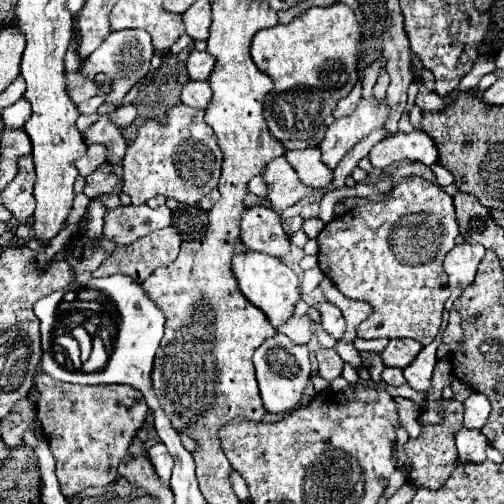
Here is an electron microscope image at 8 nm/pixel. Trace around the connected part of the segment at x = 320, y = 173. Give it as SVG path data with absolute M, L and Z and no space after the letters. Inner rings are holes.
M319 147L287 149L285 159L297 171L301 181L311 185L311 187L327 187L333 179L333 171L329 167L325 167L321 161Z

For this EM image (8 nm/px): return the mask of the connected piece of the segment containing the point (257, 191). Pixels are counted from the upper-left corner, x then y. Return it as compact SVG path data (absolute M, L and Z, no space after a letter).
M253 177L253 179L249 181L249 191L251 191L253 195L261 197L261 199L267 199L267 185L263 183L261 177Z

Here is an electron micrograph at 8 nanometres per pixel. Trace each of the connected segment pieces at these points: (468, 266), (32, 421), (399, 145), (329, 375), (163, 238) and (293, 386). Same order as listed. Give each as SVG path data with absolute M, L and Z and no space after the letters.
M463 243L463 245L455 245L445 261L443 261L443 267L449 275L449 289L451 289L451 297L445 305L445 313L443 313L443 323L441 323L441 329L447 327L447 319L449 319L449 311L453 307L453 301L461 295L461 291L465 287L469 287L475 279L475 273L477 273L477 265L479 261L483 259L485 255L485 247L481 245L469 245L469 243Z
M29 397L21 399L14 405L11 413L1 420L1 437L7 447L13 449L13 447L23 445L25 429L37 425L35 415L37 415L37 409Z
M413 129L411 133L399 131L379 141L371 149L369 159L373 167L379 167L379 169L397 165L401 161L419 161L423 165L433 165L437 161L437 147L433 139L429 139L429 135L423 131L417 131L417 129Z
M319 349L317 361L319 361L319 373L327 381L333 381L335 377L341 375L343 361L341 361L341 357L333 349Z
M173 227L153 231L147 237L141 237L129 245L117 247L93 277L107 277L113 273L131 275L137 281L145 281L159 265L171 263L179 255L181 237Z
M275 333L273 337L269 337L257 347L253 355L253 363L255 363L257 381L259 381L261 399L263 399L265 409L271 413L287 413L287 411L297 409L303 389L307 385L309 373L311 373L307 345L297 345L287 335Z

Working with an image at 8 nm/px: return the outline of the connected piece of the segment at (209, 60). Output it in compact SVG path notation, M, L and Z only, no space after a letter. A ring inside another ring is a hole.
M191 51L187 59L187 71L193 81L207 81L213 71L215 59L207 51Z

